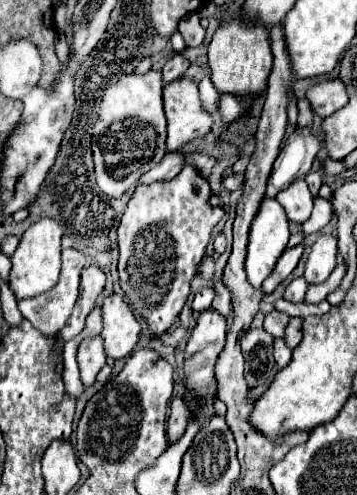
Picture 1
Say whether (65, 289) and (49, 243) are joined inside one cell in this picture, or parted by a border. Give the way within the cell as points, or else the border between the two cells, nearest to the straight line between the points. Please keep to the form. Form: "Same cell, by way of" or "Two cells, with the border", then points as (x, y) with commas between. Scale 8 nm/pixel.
Two cells, with the border (17, 300), (35, 297), (35, 295), (46, 293), (47, 291), (50, 291), (58, 283), (61, 270), (62, 249)

